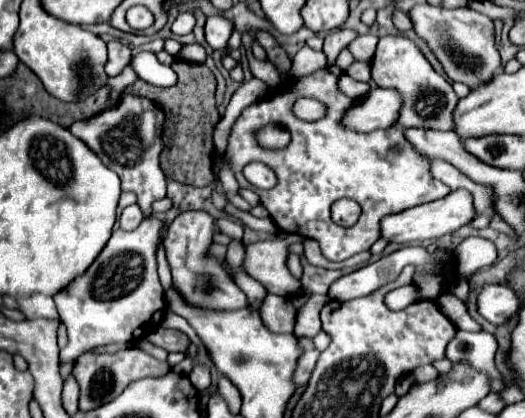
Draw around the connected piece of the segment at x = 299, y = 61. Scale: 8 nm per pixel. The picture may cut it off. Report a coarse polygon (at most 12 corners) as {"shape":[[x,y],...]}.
{"shape":[[304,45],[284,77],[302,77],[326,67],[326,55]]}

